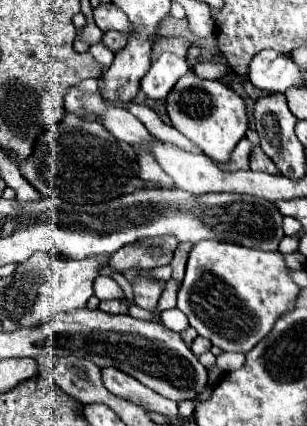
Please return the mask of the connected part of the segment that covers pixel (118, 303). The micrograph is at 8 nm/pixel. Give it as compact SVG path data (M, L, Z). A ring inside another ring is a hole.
M121 300L101 301L99 304L99 309L114 315L128 314L126 303Z

